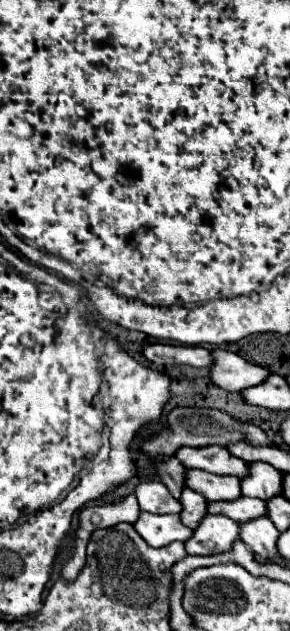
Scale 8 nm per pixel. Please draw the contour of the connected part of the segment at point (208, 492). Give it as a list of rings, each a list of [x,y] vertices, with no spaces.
[[[186,471],[186,485],[202,493],[208,501],[234,501],[240,497],[240,479],[230,475],[212,475],[208,471]]]

